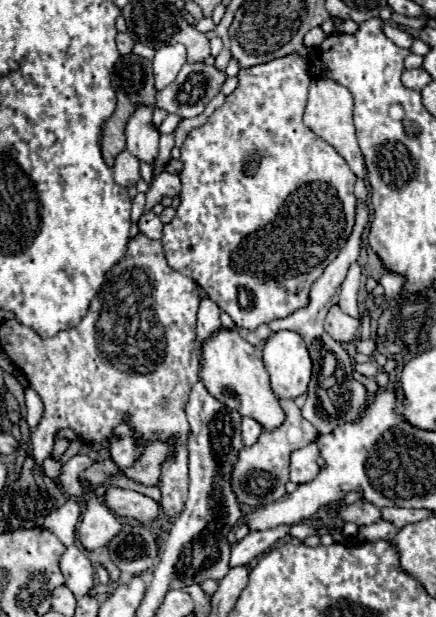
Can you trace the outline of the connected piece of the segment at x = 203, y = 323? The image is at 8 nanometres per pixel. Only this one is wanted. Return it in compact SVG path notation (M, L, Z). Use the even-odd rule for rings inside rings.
M204 296L200 300L200 308L198 308L198 338L196 342L204 342L206 338L210 338L212 332L216 332L216 328L220 328L220 308L214 300L210 300L208 296Z

